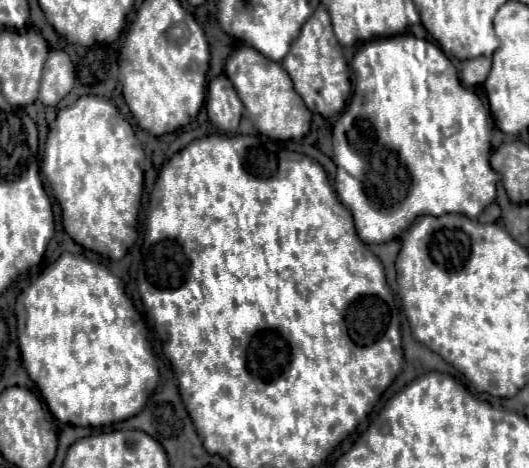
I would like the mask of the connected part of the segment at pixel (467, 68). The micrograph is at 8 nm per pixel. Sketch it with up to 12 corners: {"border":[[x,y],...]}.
{"border":[[491,58],[461,64],[461,84],[481,86],[491,70]]}

